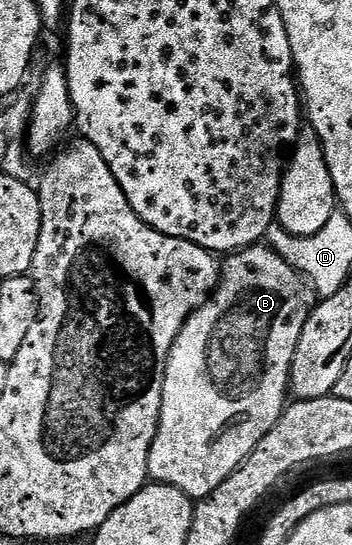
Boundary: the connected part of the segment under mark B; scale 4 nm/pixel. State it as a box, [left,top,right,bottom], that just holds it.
[148,243,312,499]

